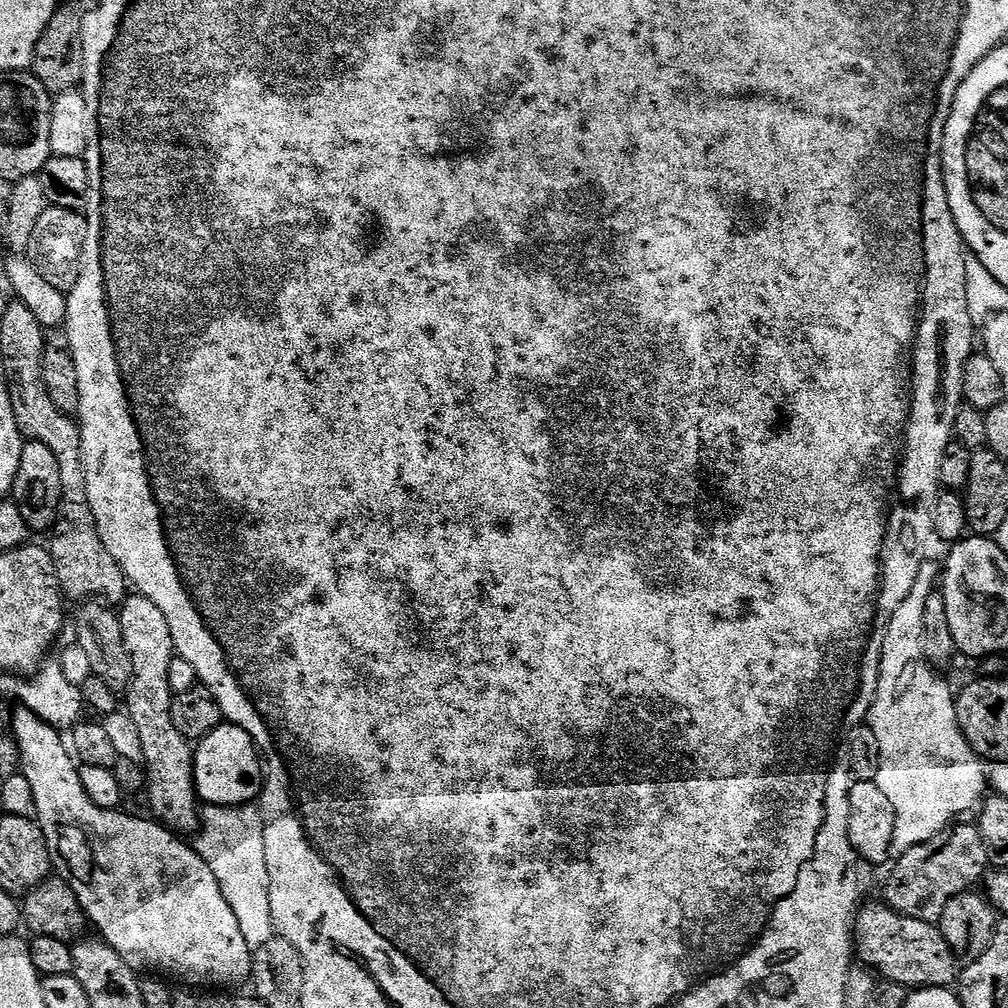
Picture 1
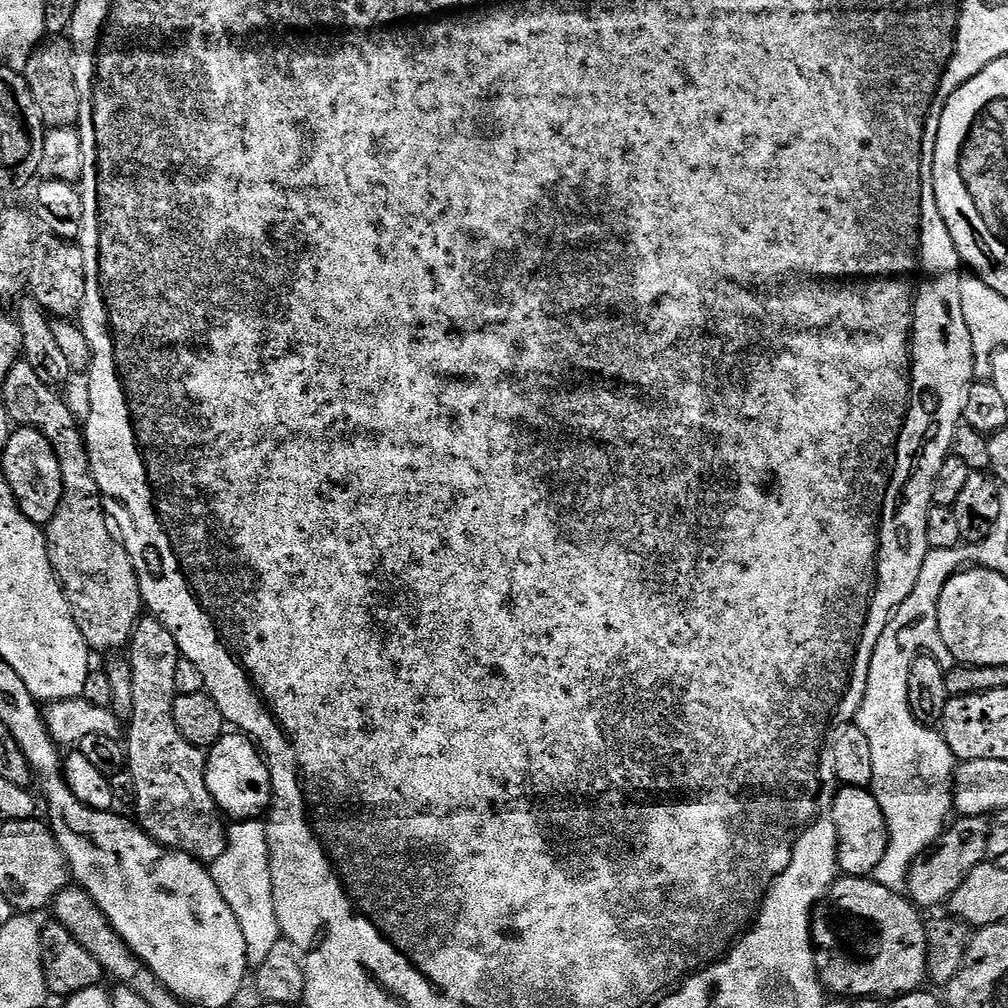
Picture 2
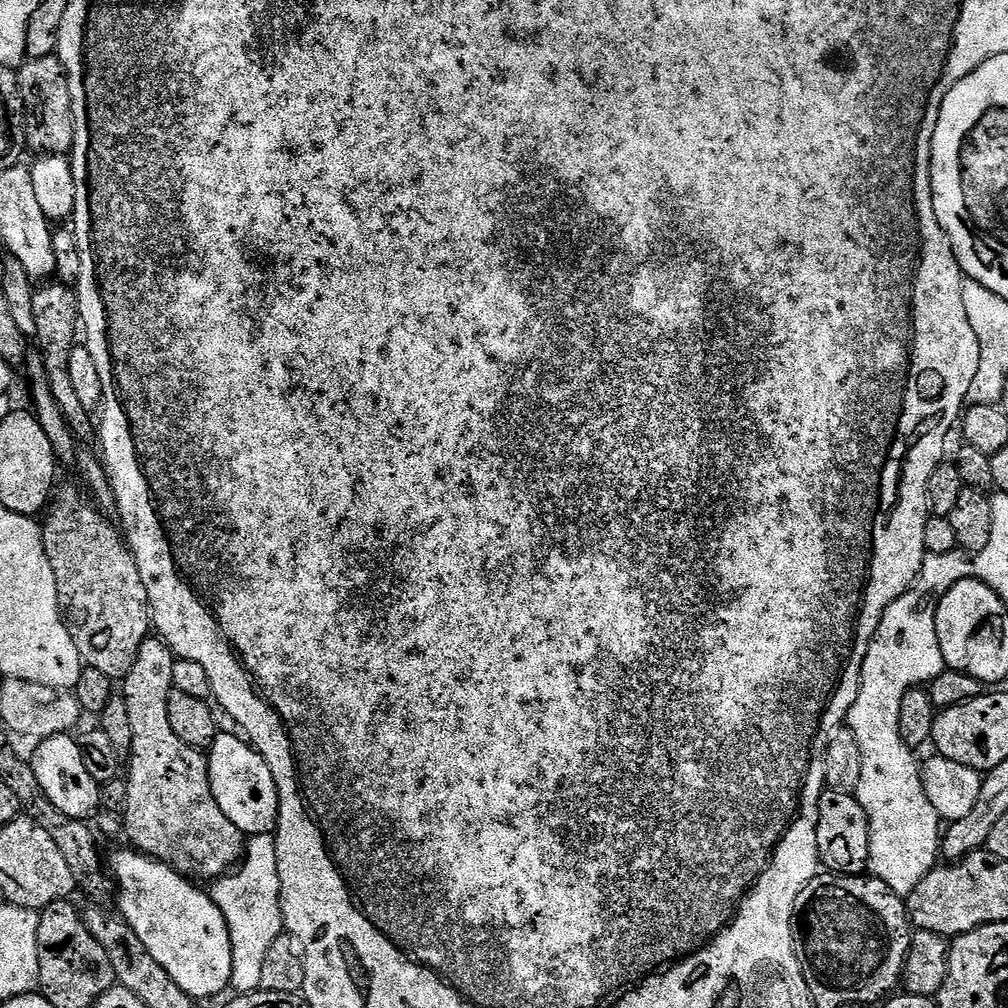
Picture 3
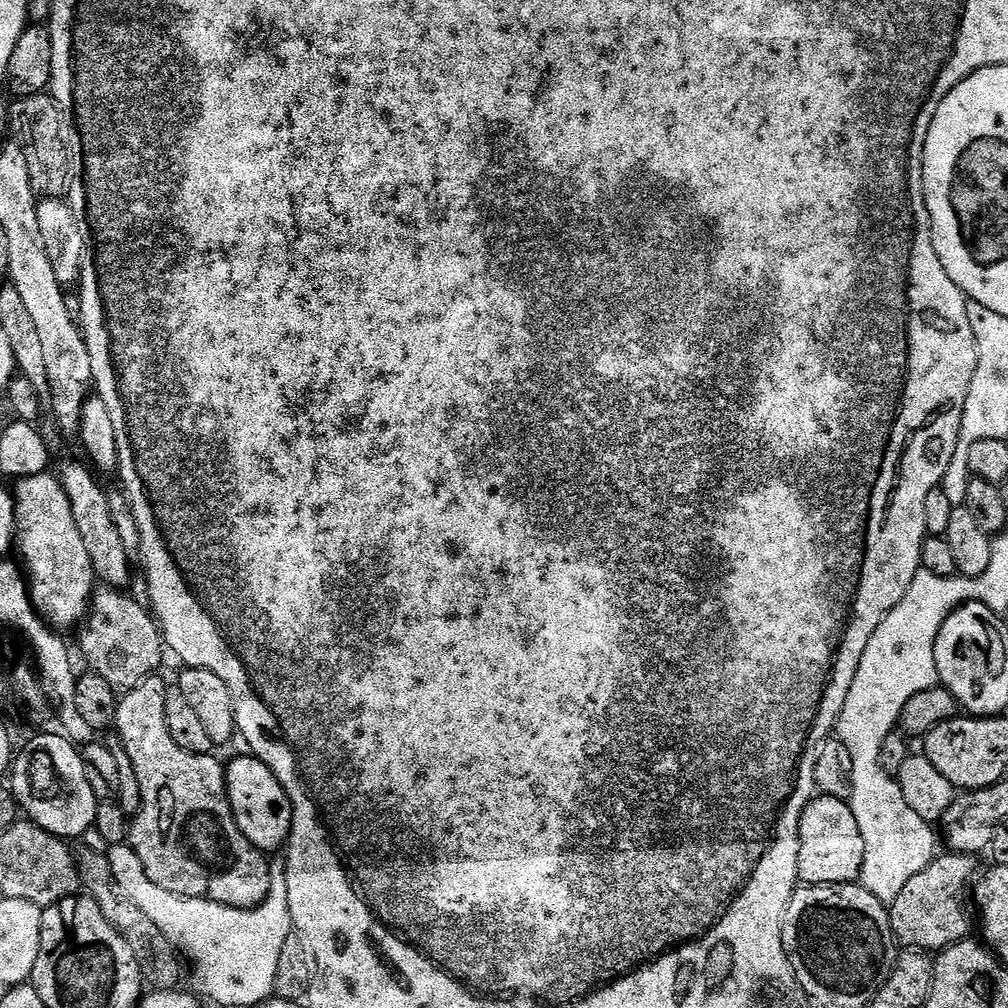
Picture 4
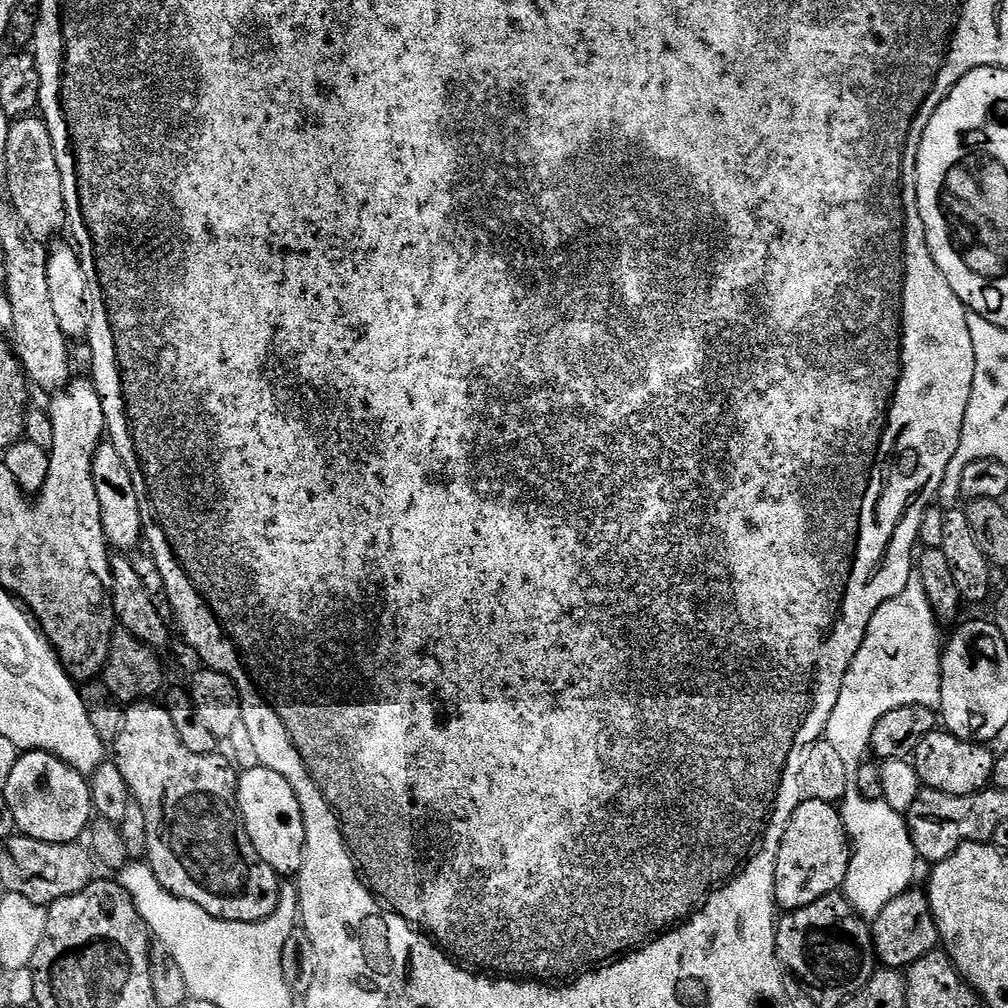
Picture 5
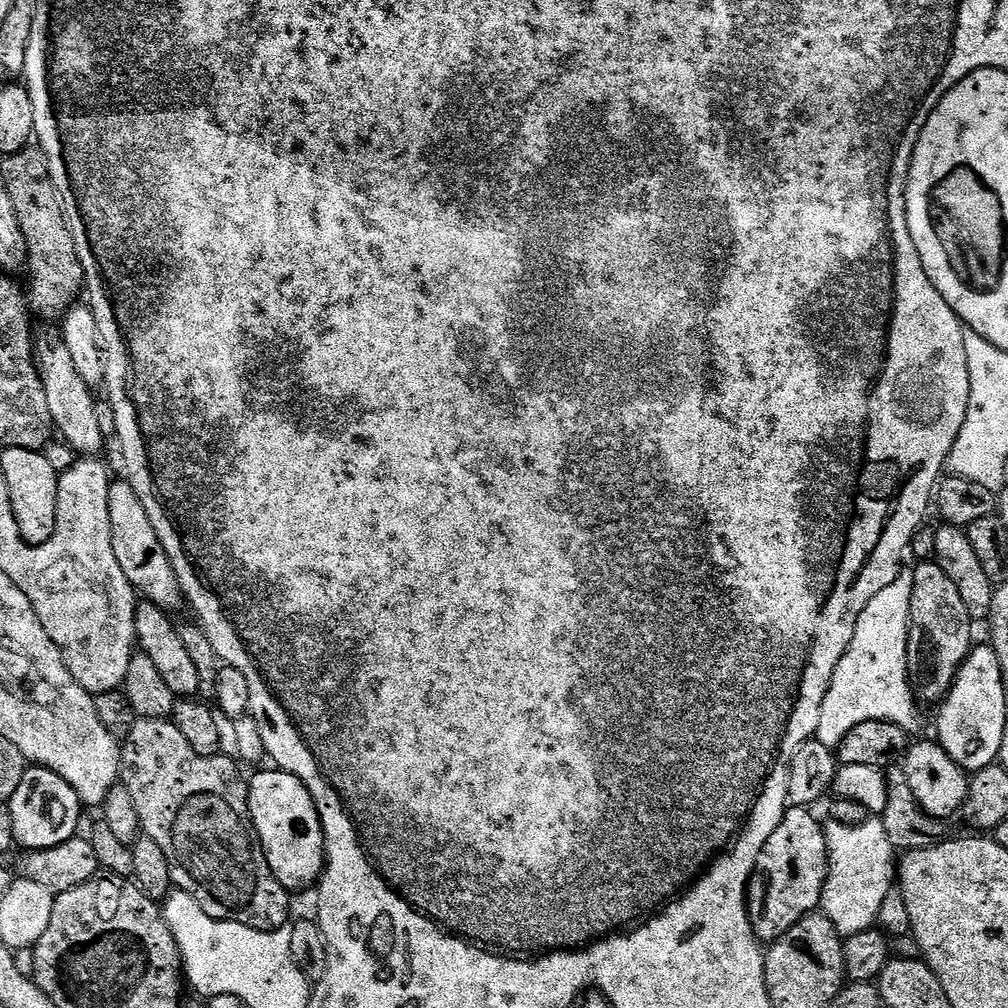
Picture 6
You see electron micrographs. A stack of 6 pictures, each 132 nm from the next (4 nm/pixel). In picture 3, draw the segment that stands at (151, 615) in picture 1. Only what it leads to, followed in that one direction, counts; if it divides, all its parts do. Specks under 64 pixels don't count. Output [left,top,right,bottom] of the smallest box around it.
[122,638,246,882]

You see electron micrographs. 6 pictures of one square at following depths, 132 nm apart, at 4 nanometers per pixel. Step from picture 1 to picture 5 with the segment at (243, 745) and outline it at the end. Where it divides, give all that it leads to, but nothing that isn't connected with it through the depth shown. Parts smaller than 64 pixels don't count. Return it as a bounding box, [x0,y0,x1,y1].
[236,766,306,878]

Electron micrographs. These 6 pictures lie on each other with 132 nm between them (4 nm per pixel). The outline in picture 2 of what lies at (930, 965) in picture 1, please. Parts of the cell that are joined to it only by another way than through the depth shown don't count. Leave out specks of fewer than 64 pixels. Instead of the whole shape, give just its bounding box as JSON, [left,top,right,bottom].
[812,875,928,998]

